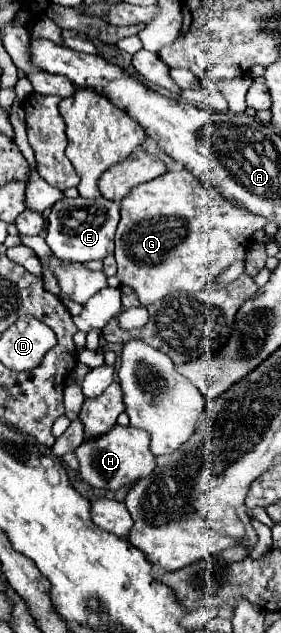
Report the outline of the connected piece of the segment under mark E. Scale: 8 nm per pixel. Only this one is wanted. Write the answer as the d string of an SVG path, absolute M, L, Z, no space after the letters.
M62 198L54 204L48 216L46 244L60 260L72 262L88 262L88 260L104 260L114 252L114 236L120 220L120 206L106 198Z

